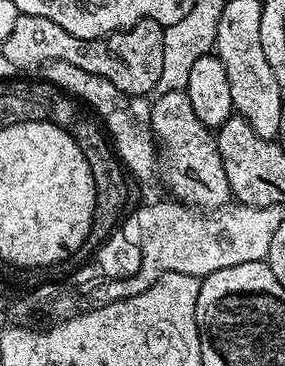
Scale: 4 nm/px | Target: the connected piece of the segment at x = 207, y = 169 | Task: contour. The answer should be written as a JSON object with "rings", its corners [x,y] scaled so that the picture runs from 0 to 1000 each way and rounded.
{"rings":[[[600,249],[593,260],[530,276],[530,352],[544,363],[558,421],[554,470],[611,546],[702,577],[775,571],[814,557],[804,489],[789,489],[775,413],[761,413],[758,366],[691,325],[656,251]]]}

